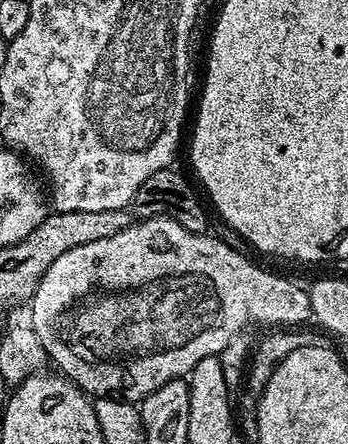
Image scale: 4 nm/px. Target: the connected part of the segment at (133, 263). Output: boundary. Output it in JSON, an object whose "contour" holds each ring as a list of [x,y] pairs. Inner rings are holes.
{"contour":[[[148,217],[135,220],[124,231],[116,235],[108,235],[108,239],[96,239],[96,243],[84,243],[84,247],[72,247],[72,251],[64,251],[48,271],[40,279],[33,297],[28,302],[30,318],[28,324],[36,331],[40,343],[44,347],[47,358],[63,376],[73,381],[75,385],[87,396],[116,397],[131,403],[141,402],[143,398],[158,390],[166,382],[179,380],[189,376],[189,373],[201,359],[217,357],[219,353],[228,347],[230,340],[237,338],[249,321],[255,321],[258,325],[272,325],[268,327],[302,327],[311,320],[310,295],[301,284],[294,280],[286,285],[290,279],[286,275],[265,273],[258,265],[253,265],[242,253],[237,253],[230,245],[225,245],[218,237],[210,237],[206,233],[193,233],[184,231],[180,223],[176,223],[170,217]]]}

